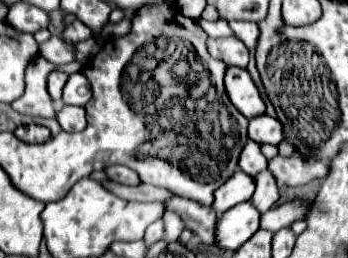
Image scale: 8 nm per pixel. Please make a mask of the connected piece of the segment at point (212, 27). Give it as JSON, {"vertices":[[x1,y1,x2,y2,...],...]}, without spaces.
{"vertices":[[199,18,196,21,201,25,208,37,226,37,226,35,232,35,228,23,222,21,222,19,218,19,218,21,206,21]]}

